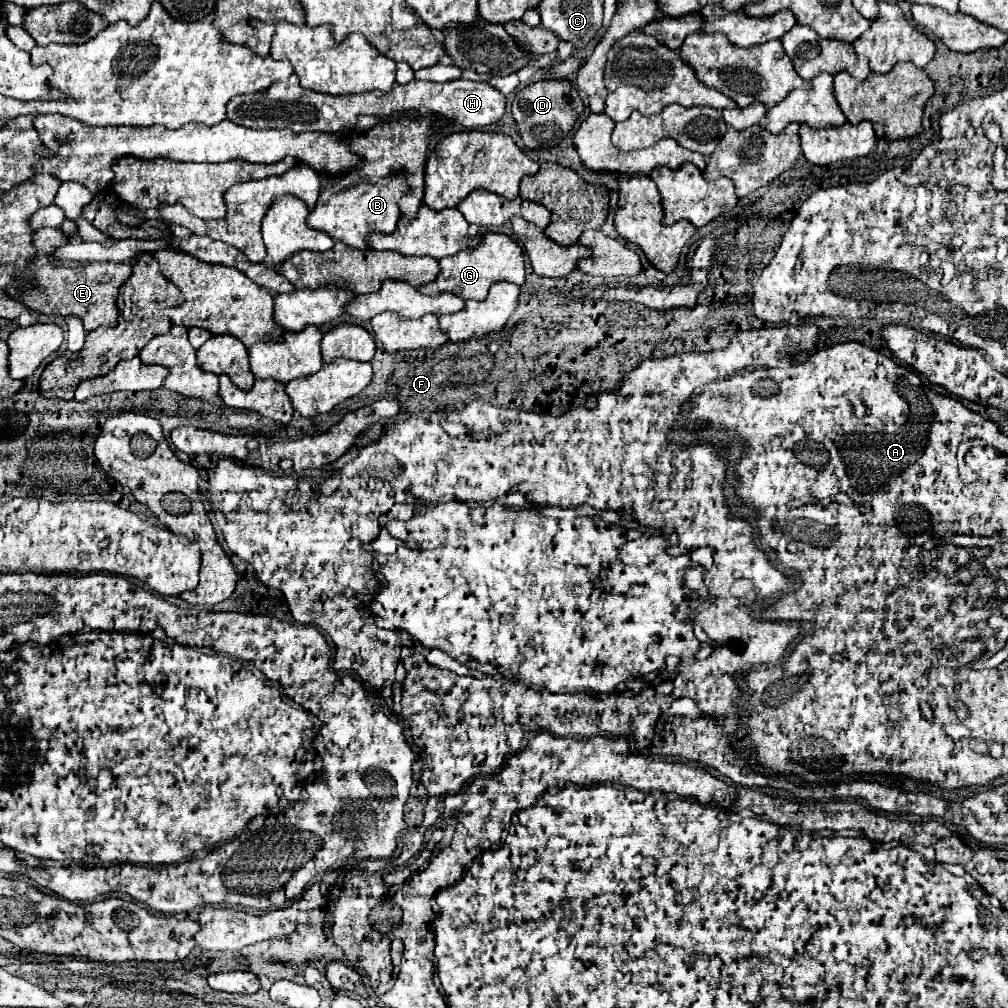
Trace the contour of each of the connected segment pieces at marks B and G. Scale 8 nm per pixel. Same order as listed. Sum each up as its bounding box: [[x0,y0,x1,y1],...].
[[306,170,410,248],[418,232,524,300]]

